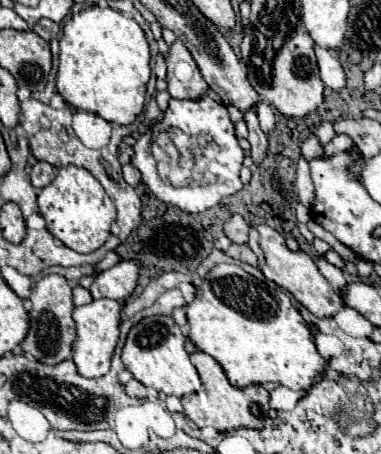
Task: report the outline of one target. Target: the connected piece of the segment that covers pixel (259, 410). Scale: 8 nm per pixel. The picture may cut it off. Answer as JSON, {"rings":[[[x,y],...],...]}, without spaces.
{"rings":[[[195,351],[191,355],[191,363],[195,365],[203,389],[195,395],[185,395],[181,399],[183,407],[185,407],[185,415],[199,427],[215,427],[217,431],[235,431],[235,429],[261,429],[263,421],[269,417],[269,393],[255,385],[255,387],[245,387],[245,389],[237,389],[237,407],[235,407],[235,387],[227,381],[221,365],[217,365],[217,361],[213,361],[213,357]]]}

